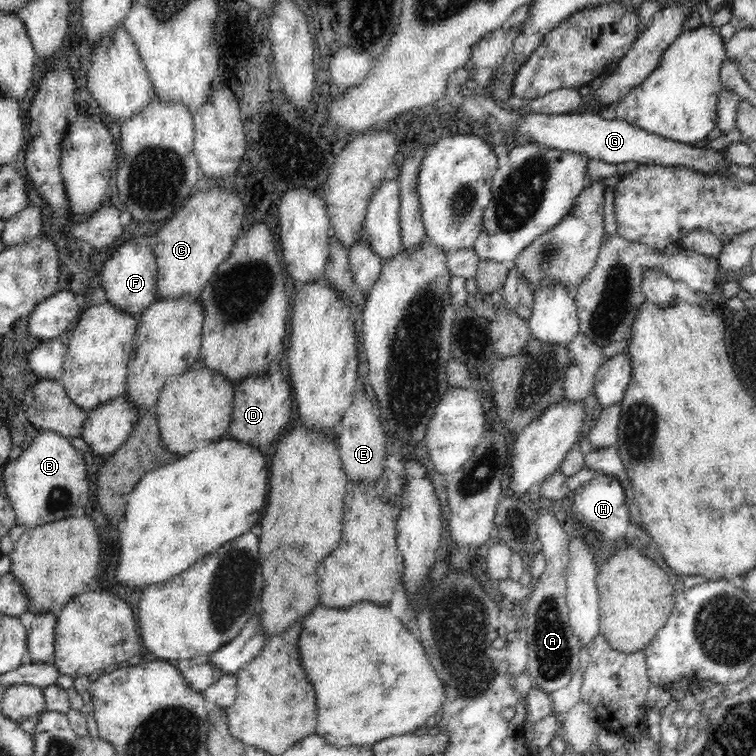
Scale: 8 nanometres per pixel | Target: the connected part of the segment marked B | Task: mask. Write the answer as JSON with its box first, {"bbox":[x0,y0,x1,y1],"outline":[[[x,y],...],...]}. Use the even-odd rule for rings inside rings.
{"bbox":[1,430,90,529],"outline":[[[42,430],[17,459],[9,460],[3,466],[1,492],[12,501],[15,524],[30,529],[66,517],[84,516],[84,508],[90,502],[90,486],[86,479],[86,462],[83,456],[84,453],[72,446],[70,438]]]}

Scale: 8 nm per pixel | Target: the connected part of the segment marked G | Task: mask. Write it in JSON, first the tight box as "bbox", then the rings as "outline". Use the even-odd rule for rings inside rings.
{"bbox":[514,113,734,175],"outline":[[[530,113],[521,116],[514,127],[515,132],[528,136],[533,143],[552,149],[586,155],[588,159],[600,160],[610,164],[637,162],[639,165],[654,164],[664,167],[686,167],[706,175],[723,175],[722,172],[734,162],[726,161],[722,150],[696,148],[663,137],[652,135],[641,128],[634,127],[624,120],[604,120],[598,114],[546,115]]]}

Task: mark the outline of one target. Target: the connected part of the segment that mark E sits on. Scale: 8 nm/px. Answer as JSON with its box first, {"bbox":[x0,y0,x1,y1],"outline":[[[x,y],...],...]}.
{"bbox":[337,386,388,489],"outline":[[[362,386],[352,396],[352,404],[344,412],[344,416],[338,424],[337,445],[342,466],[346,476],[349,478],[347,487],[350,489],[354,482],[374,482],[384,473],[386,466],[384,460],[388,456],[388,435],[385,426],[379,416],[372,413],[368,395]]]}

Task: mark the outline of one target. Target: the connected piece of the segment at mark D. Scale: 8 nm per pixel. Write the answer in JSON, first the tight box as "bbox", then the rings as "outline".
{"bbox":[227,361,292,450],"outline":[[[277,361],[264,374],[249,376],[235,384],[232,420],[227,430],[234,440],[247,442],[260,450],[266,450],[270,442],[275,442],[290,422],[292,416],[292,391],[289,377],[284,375]]]}

